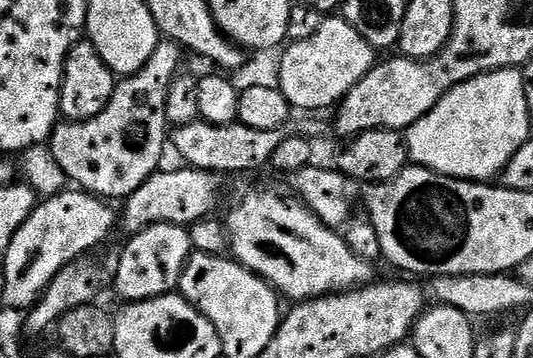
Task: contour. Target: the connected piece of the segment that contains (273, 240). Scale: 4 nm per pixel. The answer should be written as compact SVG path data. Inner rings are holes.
M251 191L236 205L235 208L232 209L231 212L228 213L228 215L225 215L227 234L229 236L229 247L233 252L234 258L240 265L249 268L254 275L261 276L264 281L275 288L280 296L286 297L286 295L288 295L288 297L291 298L291 301L319 299L322 295L333 295L352 289L358 289L360 287L366 287L368 283L376 278L375 271L371 268L374 267L372 260L357 257L357 253L353 253L353 249L349 249L346 238L344 238L336 228L326 227L326 225L323 224L323 222L319 220L318 217L302 203L302 201L295 197L290 198L291 199L286 199L285 196L278 195L275 191Z

